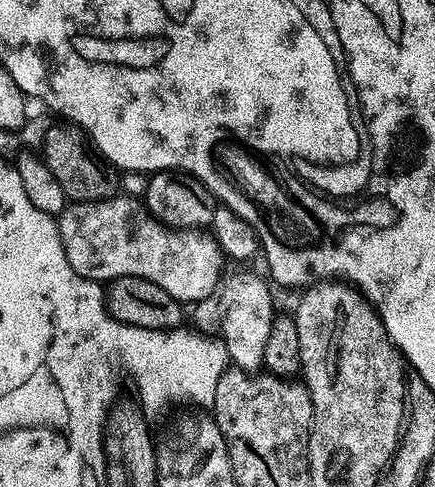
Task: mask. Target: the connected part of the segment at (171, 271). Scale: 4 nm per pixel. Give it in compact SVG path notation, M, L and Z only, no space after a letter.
M116 196L100 202L71 202L58 215L57 221L59 239L73 272L94 282L107 284L113 278L137 276L141 280L149 280L149 284L157 284L157 288L165 288L165 292L169 292L169 296L176 298L180 304L194 304L208 301L224 277L225 255L215 243L214 234L203 228L180 230L158 222L140 199Z

